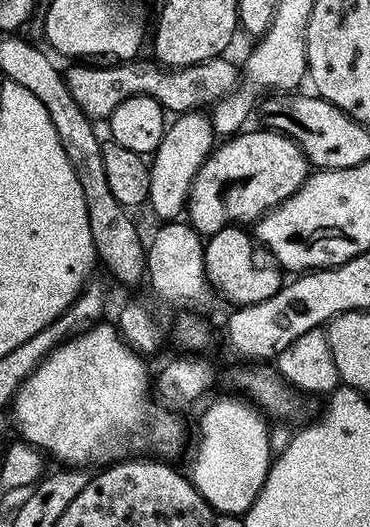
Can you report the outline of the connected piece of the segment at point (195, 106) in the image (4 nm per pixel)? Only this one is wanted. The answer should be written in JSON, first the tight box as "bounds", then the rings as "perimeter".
{"bounds":[65,56,243,121],"perimeter":[[[220,56],[211,60],[207,60],[205,63],[197,63],[193,65],[189,65],[187,67],[180,67],[178,69],[168,69],[158,62],[150,61],[151,63],[139,63],[140,61],[123,61],[118,65],[111,65],[115,67],[71,67],[69,69],[66,68],[65,78],[67,80],[68,91],[69,93],[76,99],[77,105],[80,106],[80,109],[84,111],[84,113],[88,116],[88,118],[92,121],[98,121],[98,119],[106,120],[112,113],[117,109],[117,105],[121,105],[121,101],[129,101],[129,97],[137,97],[138,95],[148,95],[149,97],[153,97],[155,100],[162,105],[164,112],[171,113],[171,111],[175,111],[174,113],[186,113],[193,110],[200,110],[206,108],[205,105],[212,106],[213,104],[219,102],[220,99],[224,99],[229,95],[236,94],[243,83],[243,73],[242,70],[231,61],[227,60],[227,57]]]}

